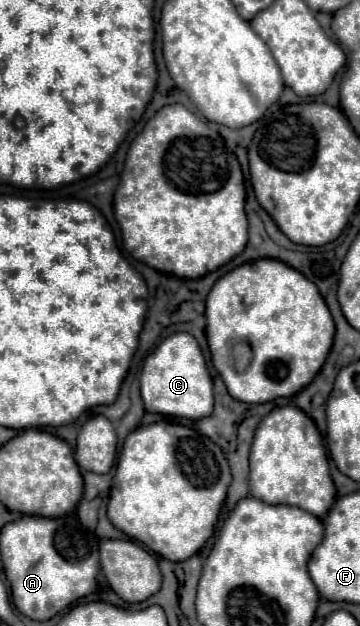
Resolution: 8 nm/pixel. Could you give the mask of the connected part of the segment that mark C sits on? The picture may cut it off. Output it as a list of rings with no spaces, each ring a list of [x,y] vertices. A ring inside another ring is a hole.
[[[176,332],[166,340],[162,340],[162,344],[144,362],[140,376],[140,394],[146,412],[190,420],[198,420],[212,414],[214,408],[212,378],[194,336],[186,332]]]

